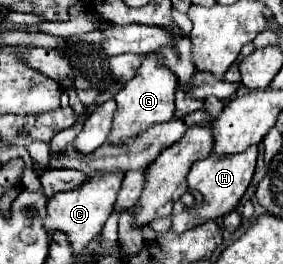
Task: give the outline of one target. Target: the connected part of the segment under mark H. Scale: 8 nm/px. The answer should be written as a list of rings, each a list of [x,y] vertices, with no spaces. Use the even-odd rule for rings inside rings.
[[[249,146],[245,152],[233,154],[233,156],[209,154],[207,158],[195,162],[187,176],[187,186],[189,186],[187,192],[201,194],[201,202],[189,210],[183,206],[183,202],[175,202],[173,214],[171,214],[171,232],[175,232],[175,234],[187,232],[187,228],[195,228],[207,220],[217,220],[217,218],[229,214],[231,210],[235,210],[239,206],[247,186],[251,184],[251,178],[255,172],[255,162],[257,162],[257,146]]]

